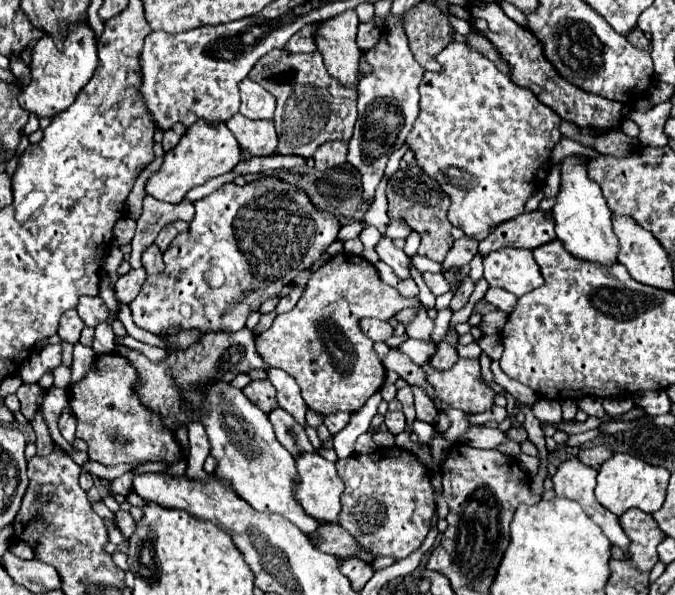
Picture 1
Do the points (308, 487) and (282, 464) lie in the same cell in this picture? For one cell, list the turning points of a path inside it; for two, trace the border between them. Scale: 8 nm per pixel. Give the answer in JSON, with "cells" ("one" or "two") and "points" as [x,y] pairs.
{"cells":"two","points":[[294,457],[297,473],[294,495],[299,501],[300,507],[303,507],[303,510],[309,515]]}

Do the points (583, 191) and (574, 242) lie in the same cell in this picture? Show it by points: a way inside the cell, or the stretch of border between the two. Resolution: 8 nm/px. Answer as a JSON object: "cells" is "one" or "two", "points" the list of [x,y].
{"cells":"one","points":[[583,217]]}

